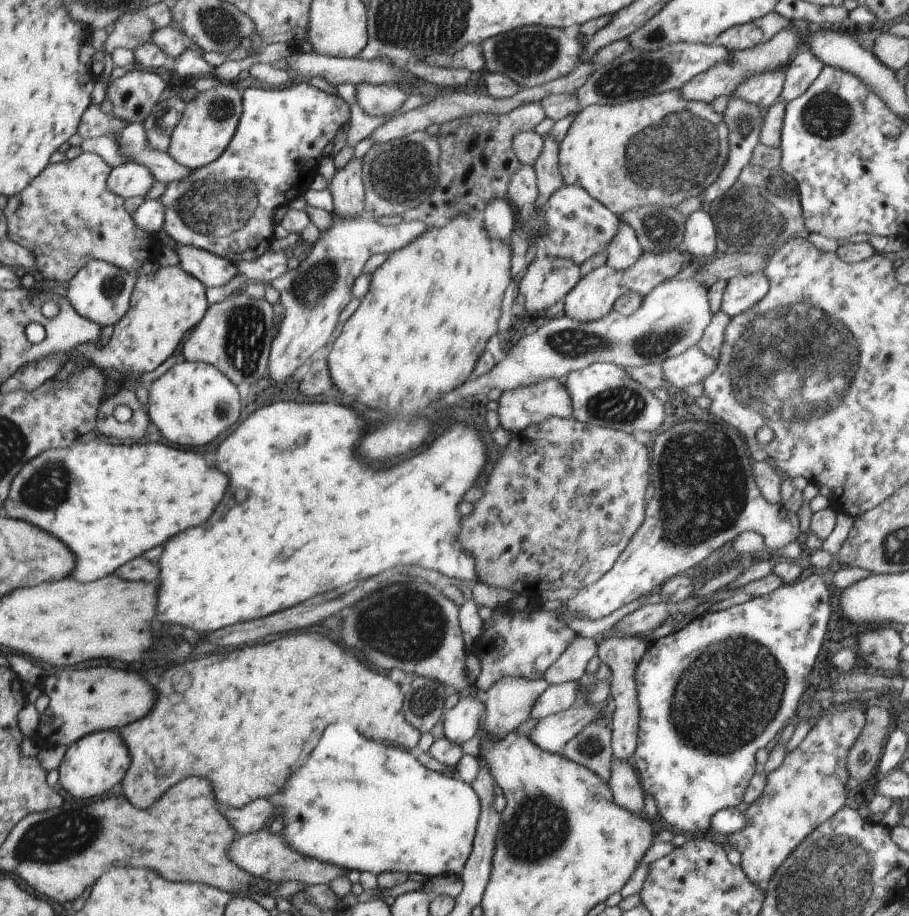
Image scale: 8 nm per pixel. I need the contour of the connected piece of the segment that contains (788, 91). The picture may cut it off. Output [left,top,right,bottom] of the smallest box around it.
[781,48,824,102]

